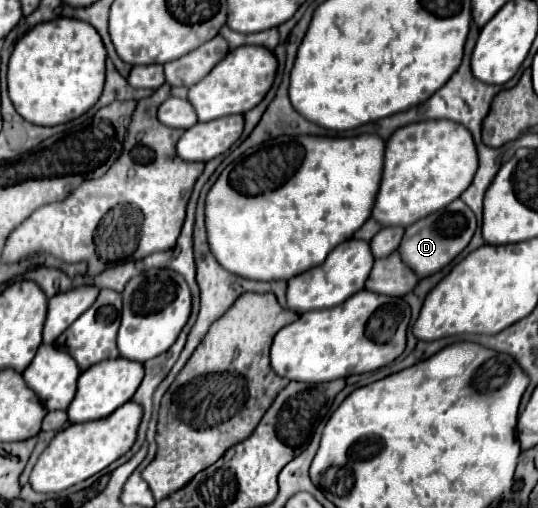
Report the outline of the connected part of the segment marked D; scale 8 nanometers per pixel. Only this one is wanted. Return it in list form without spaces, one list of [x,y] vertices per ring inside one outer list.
[[[456,199],[448,207],[406,227],[398,253],[400,253],[402,263],[406,263],[422,279],[422,277],[428,277],[428,275],[440,271],[442,267],[446,267],[470,243],[474,231],[476,231],[474,213],[470,211],[470,207],[466,203]]]

